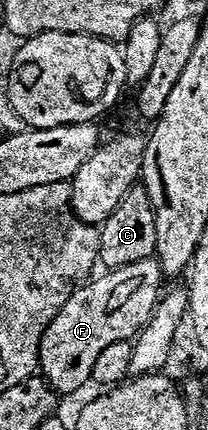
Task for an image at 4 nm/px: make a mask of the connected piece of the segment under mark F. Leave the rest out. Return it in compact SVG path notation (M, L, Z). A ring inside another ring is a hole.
M156 259L131 262L102 273L102 276L94 275L74 287L67 302L59 306L55 318L47 322L47 328L41 334L36 367L49 387L58 394L77 392L85 383L88 385L100 351L111 346L111 342L132 341L149 321L159 299L163 277Z

